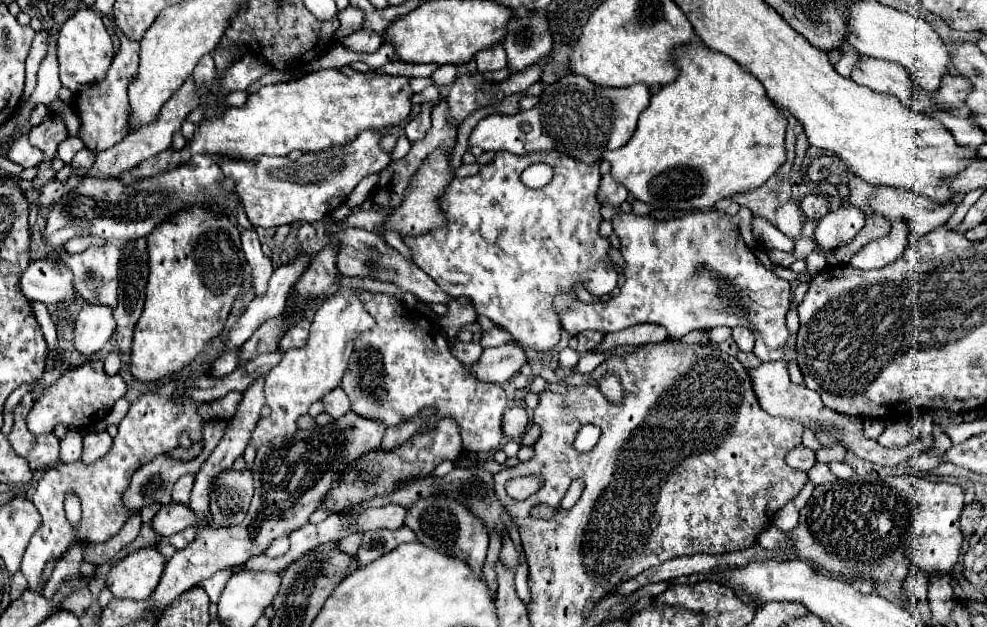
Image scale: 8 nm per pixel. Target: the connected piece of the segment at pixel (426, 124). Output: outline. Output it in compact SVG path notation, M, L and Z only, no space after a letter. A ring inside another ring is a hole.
M426 103L426 105L422 105L422 111L406 123L404 131L406 131L406 137L410 139L410 143L414 143L414 141L420 141L422 137L426 137L428 129L430 129L430 105Z

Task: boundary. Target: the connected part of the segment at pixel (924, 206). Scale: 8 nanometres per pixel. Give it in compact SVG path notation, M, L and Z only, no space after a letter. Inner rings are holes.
M876 185L876 193L868 199L868 205L874 213L886 217L890 223L896 219L906 219L908 233L914 235L926 235L946 225L948 217L956 209L956 203L940 205L914 191L888 185Z

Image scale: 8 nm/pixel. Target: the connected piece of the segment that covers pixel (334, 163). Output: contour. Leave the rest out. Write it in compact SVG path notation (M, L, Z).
M360 133L350 145L338 145L338 149L324 149L322 153L306 153L296 161L288 157L268 157L262 155L254 161L238 161L238 159L216 159L222 171L236 181L236 193L242 197L246 215L254 227L278 227L284 223L316 223L322 217L330 215L336 207L340 207L354 187L368 175L382 171L390 163L390 153L380 147L382 133Z

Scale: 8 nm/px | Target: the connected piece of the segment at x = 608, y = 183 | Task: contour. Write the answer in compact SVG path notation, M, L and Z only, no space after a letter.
M606 173L600 183L598 201L608 203L608 205L620 205L626 199L628 199L628 189L624 185L618 185L618 181L614 181L612 173Z

